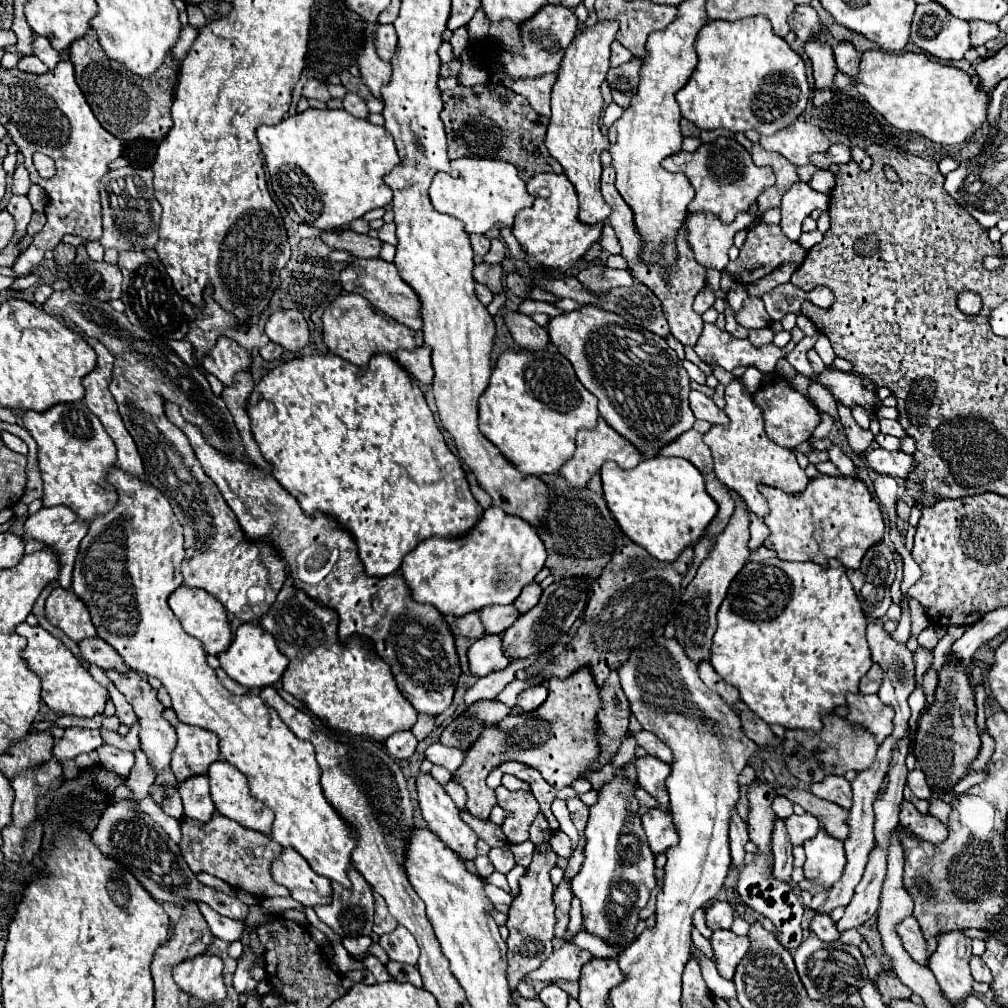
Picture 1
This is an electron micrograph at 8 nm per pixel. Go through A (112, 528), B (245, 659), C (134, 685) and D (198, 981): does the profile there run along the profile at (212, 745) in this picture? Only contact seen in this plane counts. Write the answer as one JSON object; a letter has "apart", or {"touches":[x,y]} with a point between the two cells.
{"A":{"touches":[199,727]},"B":"apart","C":{"touches":[175,733]},"D":"apart"}

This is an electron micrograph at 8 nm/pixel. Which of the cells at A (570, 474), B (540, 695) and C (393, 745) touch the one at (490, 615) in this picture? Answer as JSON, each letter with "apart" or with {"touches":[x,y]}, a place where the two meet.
{"A":"apart","B":"apart","C":"apart"}

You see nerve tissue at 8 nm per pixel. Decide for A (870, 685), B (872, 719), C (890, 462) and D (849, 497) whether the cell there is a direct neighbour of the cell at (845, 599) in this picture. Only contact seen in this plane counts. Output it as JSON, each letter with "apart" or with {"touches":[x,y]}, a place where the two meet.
{"A":{"touches":[863,676]},"B":{"touches":[847,694]},"C":"apart","D":{"touches":[813,562]}}

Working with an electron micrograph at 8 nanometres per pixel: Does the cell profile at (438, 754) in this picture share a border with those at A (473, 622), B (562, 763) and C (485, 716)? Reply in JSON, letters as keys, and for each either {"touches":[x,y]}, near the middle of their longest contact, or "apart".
{"A":"apart","B":{"touches":[460,765]},"C":{"touches":[452,746]}}

